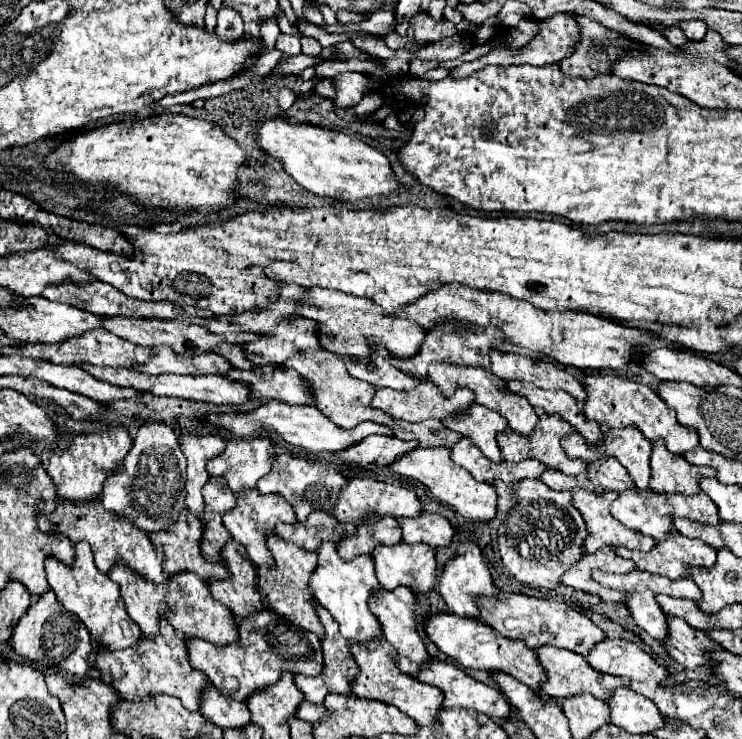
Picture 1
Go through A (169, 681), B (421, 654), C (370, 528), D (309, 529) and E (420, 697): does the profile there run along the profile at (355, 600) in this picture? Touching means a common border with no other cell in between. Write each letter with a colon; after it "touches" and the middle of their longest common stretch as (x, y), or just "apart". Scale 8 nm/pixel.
A: apart
B: touches (375, 614)
C: touches (351, 558)
D: touches (325, 541)
E: touches (367, 642)

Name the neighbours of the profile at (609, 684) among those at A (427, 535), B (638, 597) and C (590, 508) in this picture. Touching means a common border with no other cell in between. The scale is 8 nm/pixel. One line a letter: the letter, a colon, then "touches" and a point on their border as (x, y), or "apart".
A: apart
B: apart
C: apart

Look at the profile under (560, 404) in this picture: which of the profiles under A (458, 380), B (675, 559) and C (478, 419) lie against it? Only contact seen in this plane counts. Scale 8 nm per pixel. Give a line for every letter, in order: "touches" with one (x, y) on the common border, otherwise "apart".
A: touches (522, 396)
B: apart
C: apart

